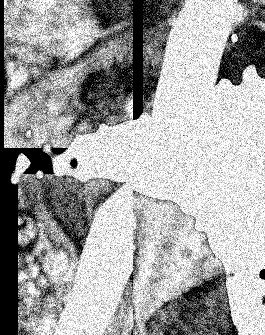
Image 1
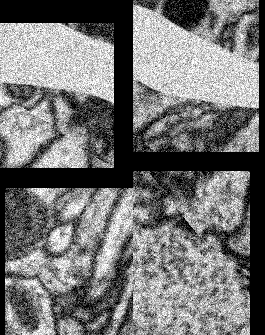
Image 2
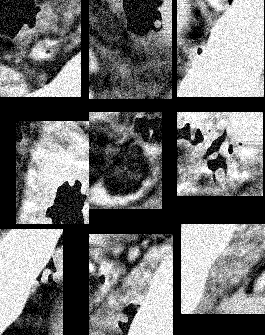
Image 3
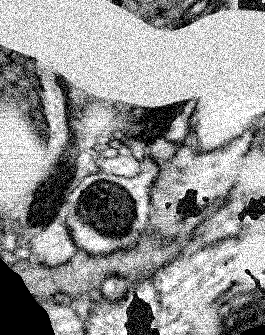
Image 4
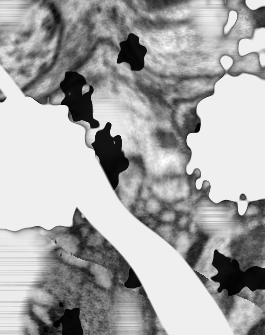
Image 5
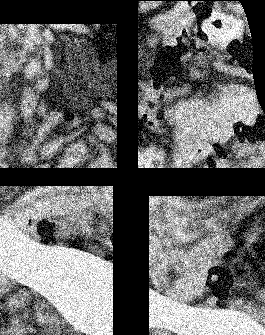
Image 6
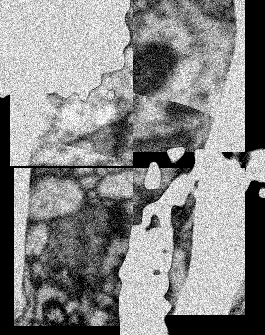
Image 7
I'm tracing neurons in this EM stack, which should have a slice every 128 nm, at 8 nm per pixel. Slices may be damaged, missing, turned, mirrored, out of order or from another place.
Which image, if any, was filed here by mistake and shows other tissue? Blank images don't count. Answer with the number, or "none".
2

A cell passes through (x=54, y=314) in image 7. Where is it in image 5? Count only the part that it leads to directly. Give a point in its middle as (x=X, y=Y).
(x=33, y=330)

